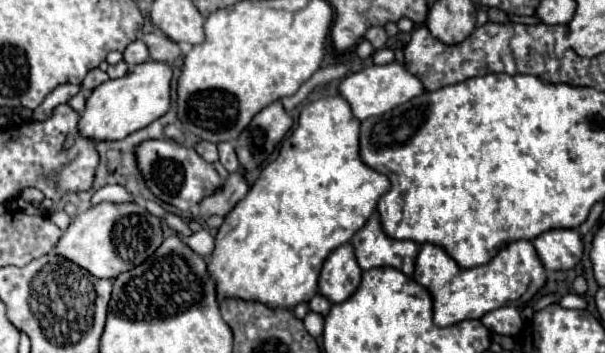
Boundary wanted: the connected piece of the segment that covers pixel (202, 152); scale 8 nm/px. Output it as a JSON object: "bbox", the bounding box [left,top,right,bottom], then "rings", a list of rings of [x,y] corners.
{"bbox":[195,142,219,162],"rings":[[[199,142],[197,146],[195,146],[195,150],[199,152],[199,156],[201,158],[205,158],[207,162],[217,162],[219,160],[219,152],[217,152],[217,144],[213,144],[213,142]]]}

